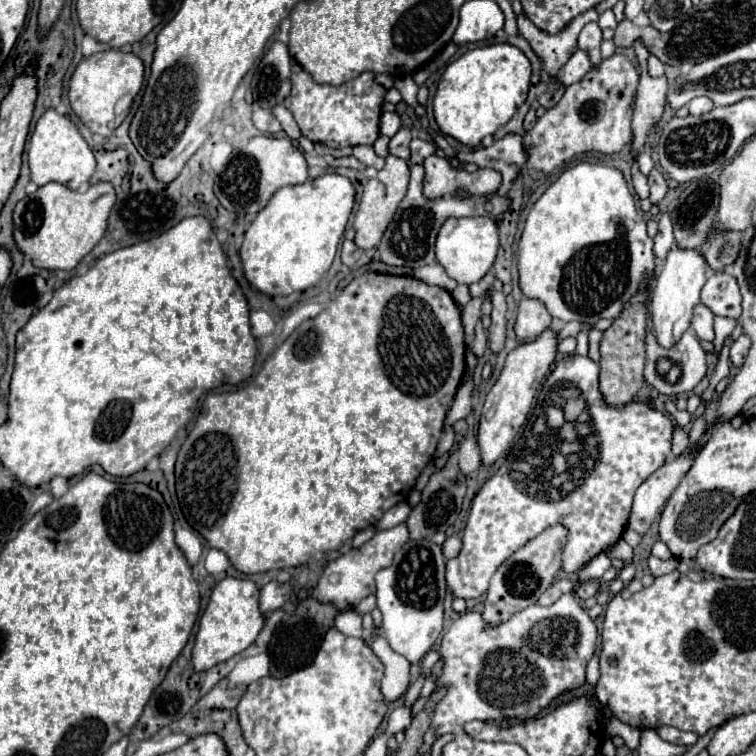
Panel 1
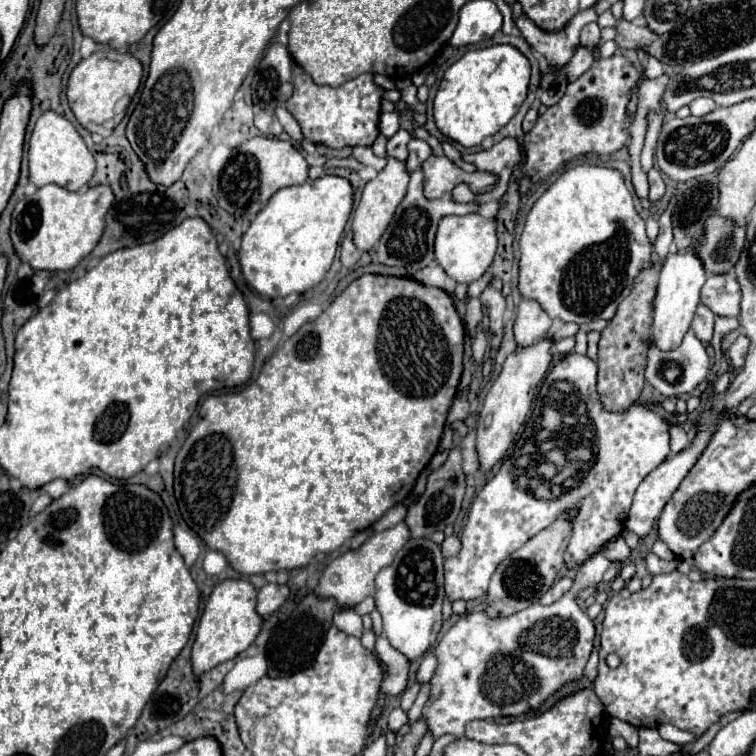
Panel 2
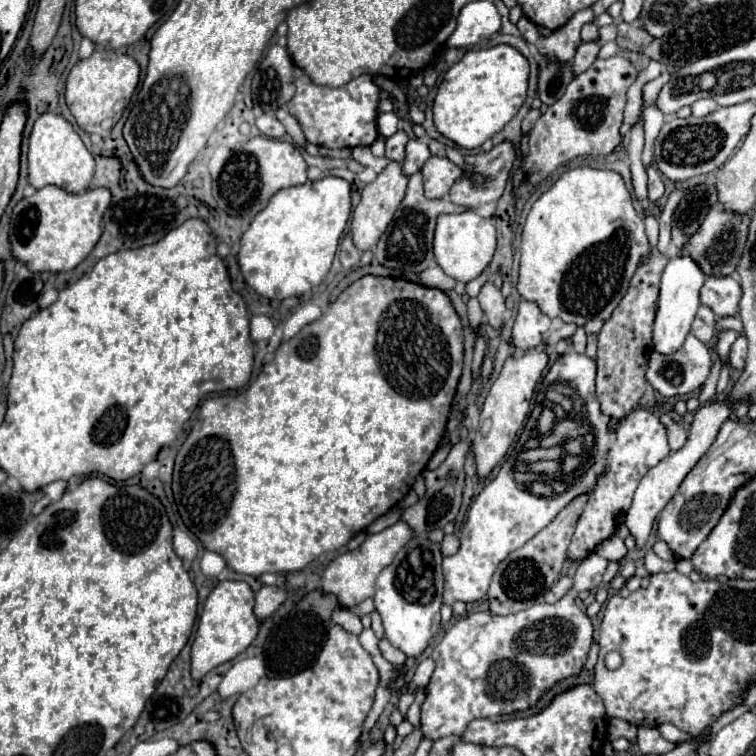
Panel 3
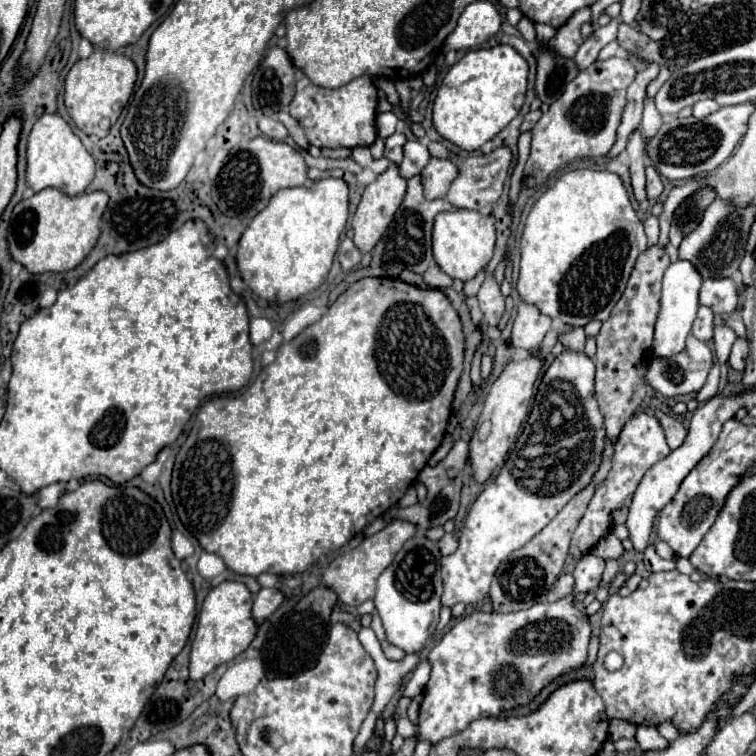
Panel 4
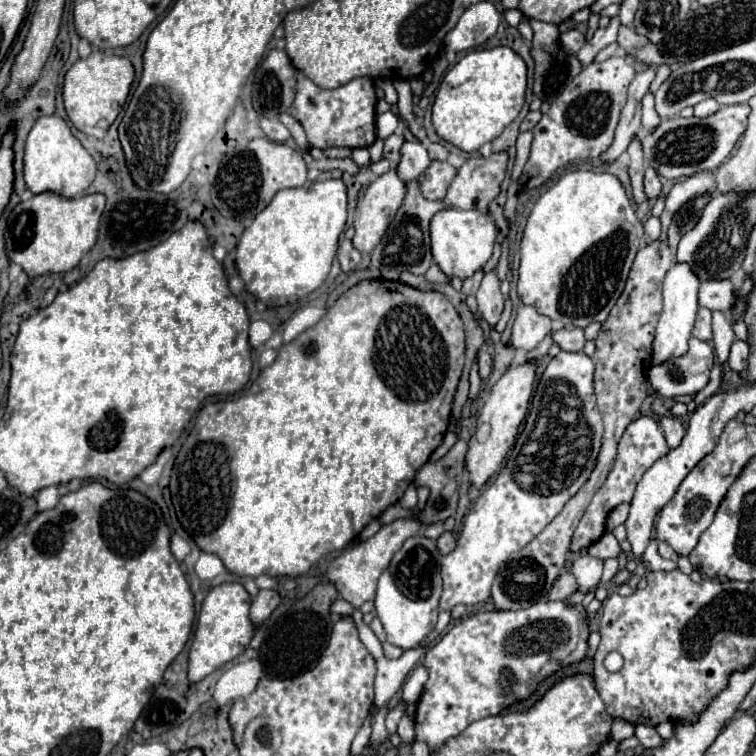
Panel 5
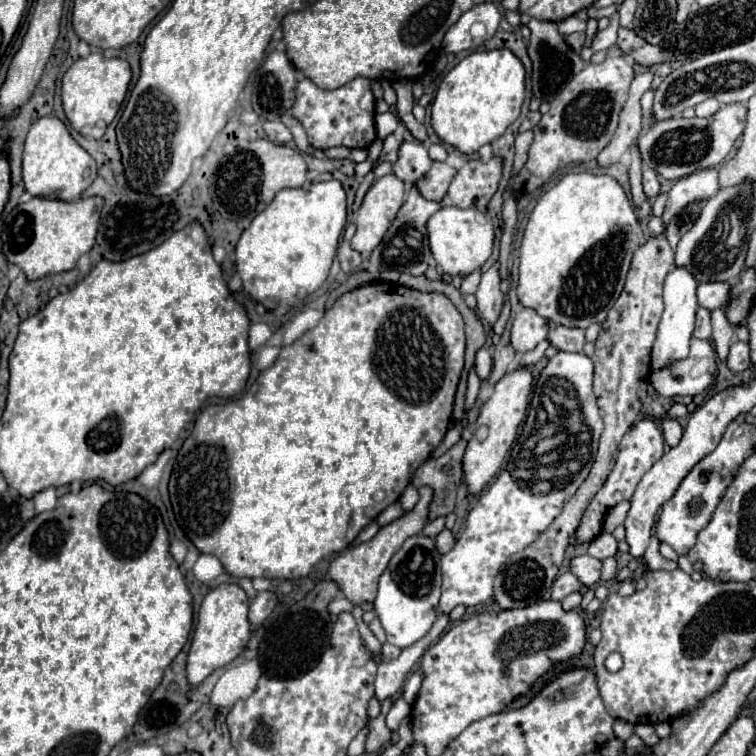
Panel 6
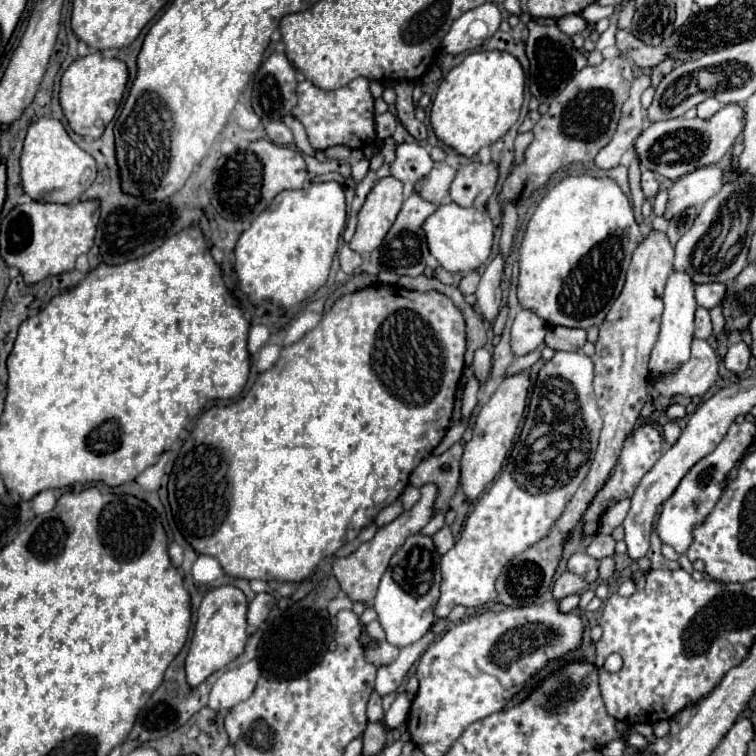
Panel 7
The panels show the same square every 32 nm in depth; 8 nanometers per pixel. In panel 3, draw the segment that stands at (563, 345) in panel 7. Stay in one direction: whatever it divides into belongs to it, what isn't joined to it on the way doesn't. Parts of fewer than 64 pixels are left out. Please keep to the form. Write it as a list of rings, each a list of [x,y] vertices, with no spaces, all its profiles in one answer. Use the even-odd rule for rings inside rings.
[[[578,328],[578,330],[570,336],[570,340],[572,340],[572,348],[574,348],[576,352],[584,354],[584,348],[586,348],[586,332],[584,332],[584,328]]]

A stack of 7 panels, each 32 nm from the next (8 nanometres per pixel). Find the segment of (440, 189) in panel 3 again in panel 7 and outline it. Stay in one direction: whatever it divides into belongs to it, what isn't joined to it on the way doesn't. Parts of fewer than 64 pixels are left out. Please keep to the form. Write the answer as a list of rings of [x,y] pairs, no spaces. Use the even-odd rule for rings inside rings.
[[[434,162],[430,174],[414,184],[414,192],[432,204],[442,204],[448,198],[448,190],[454,176],[456,170],[452,166],[448,166],[446,162]]]

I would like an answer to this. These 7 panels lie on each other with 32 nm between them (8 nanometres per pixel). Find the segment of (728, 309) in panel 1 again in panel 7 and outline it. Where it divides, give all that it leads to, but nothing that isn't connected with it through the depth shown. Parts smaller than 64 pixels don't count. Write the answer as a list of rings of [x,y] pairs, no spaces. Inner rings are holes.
[[[712,282],[712,284],[700,284],[700,286],[696,286],[696,292],[694,292],[696,304],[710,310],[710,308],[714,308],[714,306],[720,304],[720,300],[724,298],[724,292],[726,292],[724,284],[716,284],[716,282]]]

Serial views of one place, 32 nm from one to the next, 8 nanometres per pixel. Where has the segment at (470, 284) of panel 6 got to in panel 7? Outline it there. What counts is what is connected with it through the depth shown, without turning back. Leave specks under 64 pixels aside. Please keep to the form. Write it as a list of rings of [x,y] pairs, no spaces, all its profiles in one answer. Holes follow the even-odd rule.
[[[470,272],[470,274],[466,274],[466,276],[460,280],[458,288],[460,288],[462,294],[468,296],[468,294],[474,294],[474,292],[476,292],[478,282],[480,282],[480,274],[478,274],[478,272]]]

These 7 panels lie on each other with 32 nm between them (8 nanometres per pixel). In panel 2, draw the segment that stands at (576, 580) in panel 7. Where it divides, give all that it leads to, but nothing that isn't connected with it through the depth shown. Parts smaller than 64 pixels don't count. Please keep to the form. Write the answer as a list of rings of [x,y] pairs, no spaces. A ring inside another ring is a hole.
[[[560,578],[560,580],[556,580],[556,584],[552,584],[552,588],[542,596],[540,602],[544,602],[544,604],[554,604],[554,602],[556,602],[558,598],[562,598],[570,588],[572,588],[572,580],[570,580],[570,578]]]

